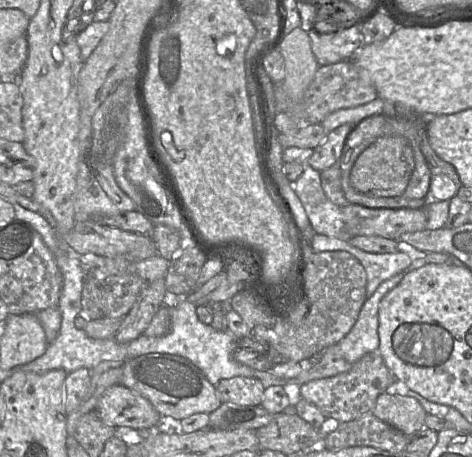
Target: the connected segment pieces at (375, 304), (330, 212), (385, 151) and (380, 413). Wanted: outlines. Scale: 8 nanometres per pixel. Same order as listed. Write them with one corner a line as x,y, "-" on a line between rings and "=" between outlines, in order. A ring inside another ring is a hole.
401,272
383,281
364,302
351,330
338,342
342,356
349,363
354,364
364,355
371,352
378,352
379,303
390,290
399,284
404,276
405,272
=
302,163
303,172
293,183
293,189
300,199
315,233
349,241
351,236
343,222
340,207
325,195
320,172
308,163
=
383,136
367,147
355,161
350,172
350,184
370,197
395,197
404,193
414,170
414,153
403,136
=
382,393
371,413
407,437
425,428
427,412
413,397

